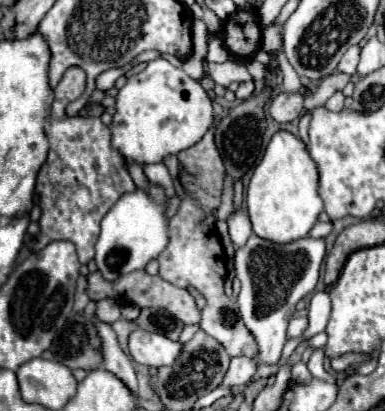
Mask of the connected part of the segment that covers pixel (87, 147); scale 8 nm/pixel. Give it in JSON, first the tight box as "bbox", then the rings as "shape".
{"bbox":[33,68,137,264],"shape":[[[69,68],[55,88],[55,100],[47,126],[51,150],[47,162],[37,176],[39,206],[43,210],[39,220],[41,234],[33,242],[33,250],[39,250],[53,240],[69,240],[75,244],[81,264],[87,264],[95,256],[95,242],[99,236],[101,218],[115,206],[115,202],[123,194],[137,188],[127,172],[125,158],[111,146],[109,126],[105,126],[101,118],[65,116],[65,106],[73,102],[75,96],[81,96],[81,90],[85,90],[85,78],[87,76],[81,68]]]}

